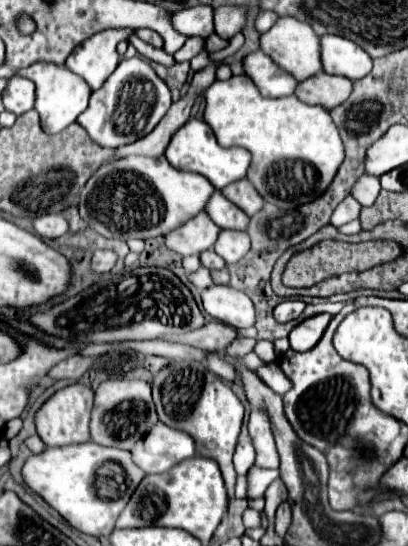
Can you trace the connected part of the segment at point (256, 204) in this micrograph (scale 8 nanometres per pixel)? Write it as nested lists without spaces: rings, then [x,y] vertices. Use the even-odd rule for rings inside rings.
[[[246,178],[240,180],[240,182],[228,184],[228,186],[222,190],[222,194],[224,194],[230,202],[234,202],[240,210],[244,210],[248,216],[256,214],[256,212],[262,208],[262,204],[264,204],[264,200],[262,200],[260,194],[256,192],[256,188],[254,188]]]

